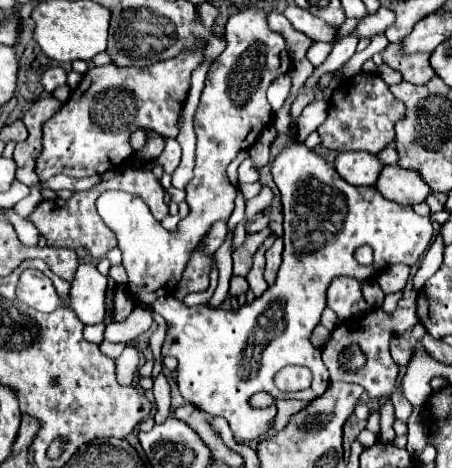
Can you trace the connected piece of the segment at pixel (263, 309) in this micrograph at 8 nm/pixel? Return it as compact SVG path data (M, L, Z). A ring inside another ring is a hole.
M293 143L287 147L279 157L273 161L271 167L273 181L281 191L283 203L283 263L279 267L275 283L261 295L255 297L251 303L239 309L239 313L225 311L225 309L211 309L207 305L187 307L183 301L175 297L159 297L151 307L169 323L167 337L163 341L163 355L171 355L179 361L177 365L177 385L181 395L195 403L199 409L221 415L227 419L233 435L237 441L251 441L265 433L271 425L271 419L277 413L277 407L271 405L267 409L253 409L249 407L249 397L257 391L267 391L275 399L315 399L329 387L329 373L321 361L321 351L315 349L309 341L313 327L319 323L321 311L325 309L325 291L329 283L339 277L353 277L357 281L375 279L381 271L395 263L413 265L427 249L433 225L429 217L417 215L409 205L399 205L395 201L383 199L383 195L375 187L351 187L343 181L337 171L317 153L307 149L303 143ZM357 245L369 245L375 253L375 261L365 267L353 259L353 251ZM285 365L305 365L313 373L313 383L305 391L297 393L283 393L273 385L273 375Z

